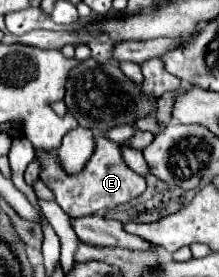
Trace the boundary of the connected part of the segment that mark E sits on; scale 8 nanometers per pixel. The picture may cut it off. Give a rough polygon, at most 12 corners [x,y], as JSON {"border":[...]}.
{"border":[[96,138],[86,168],[68,176],[38,150],[40,178],[72,218],[138,198],[144,176],[118,144]]}

